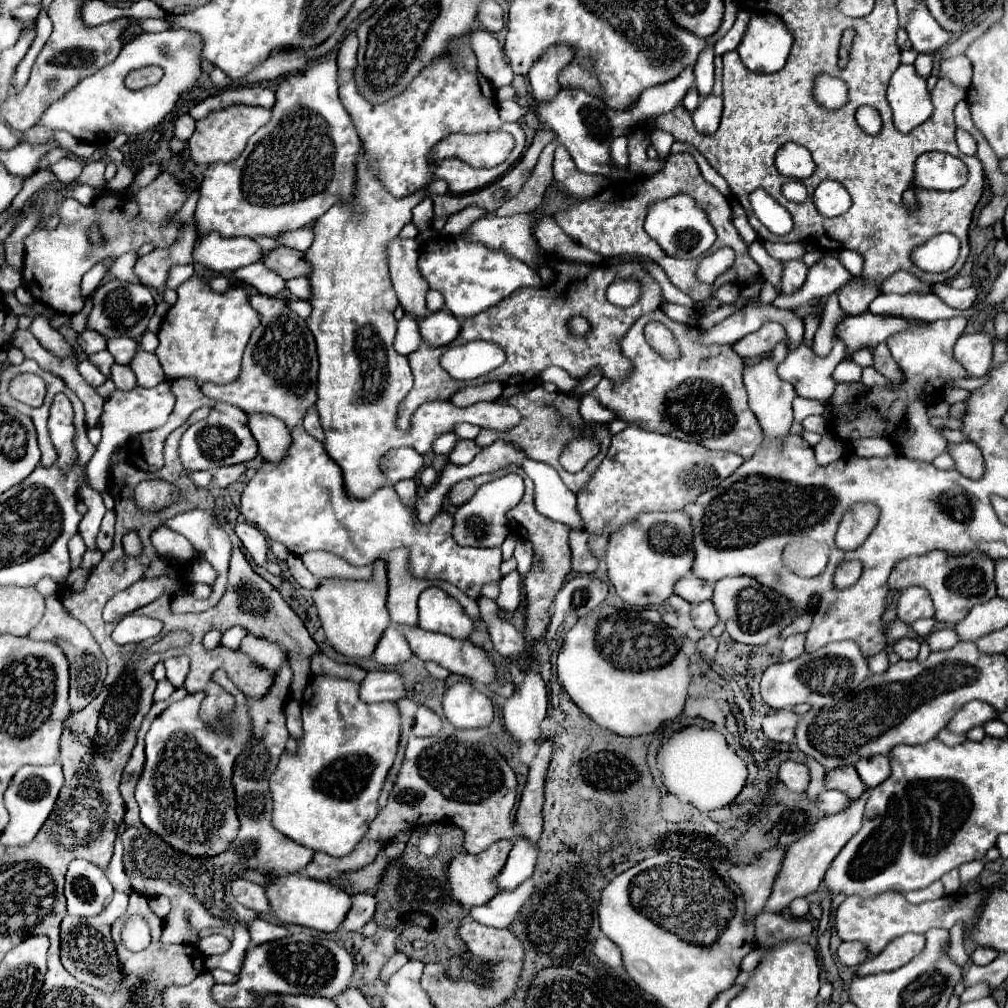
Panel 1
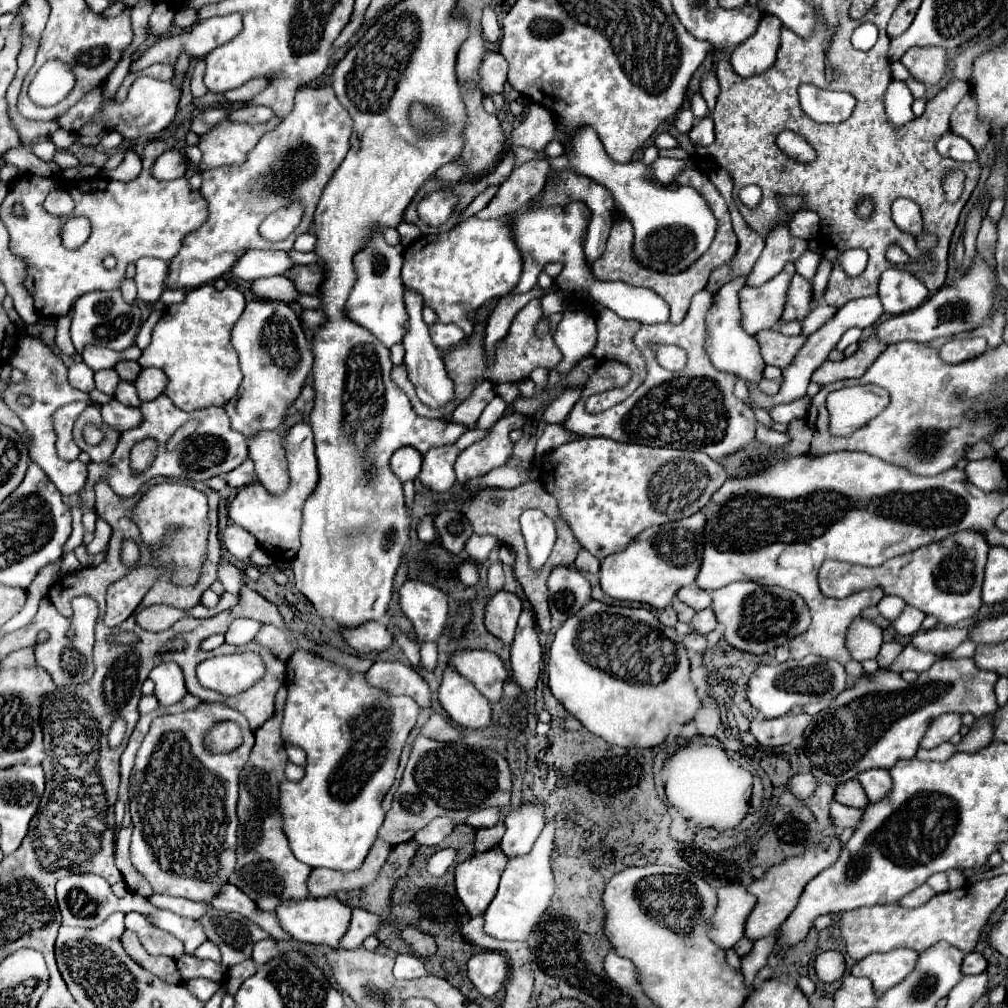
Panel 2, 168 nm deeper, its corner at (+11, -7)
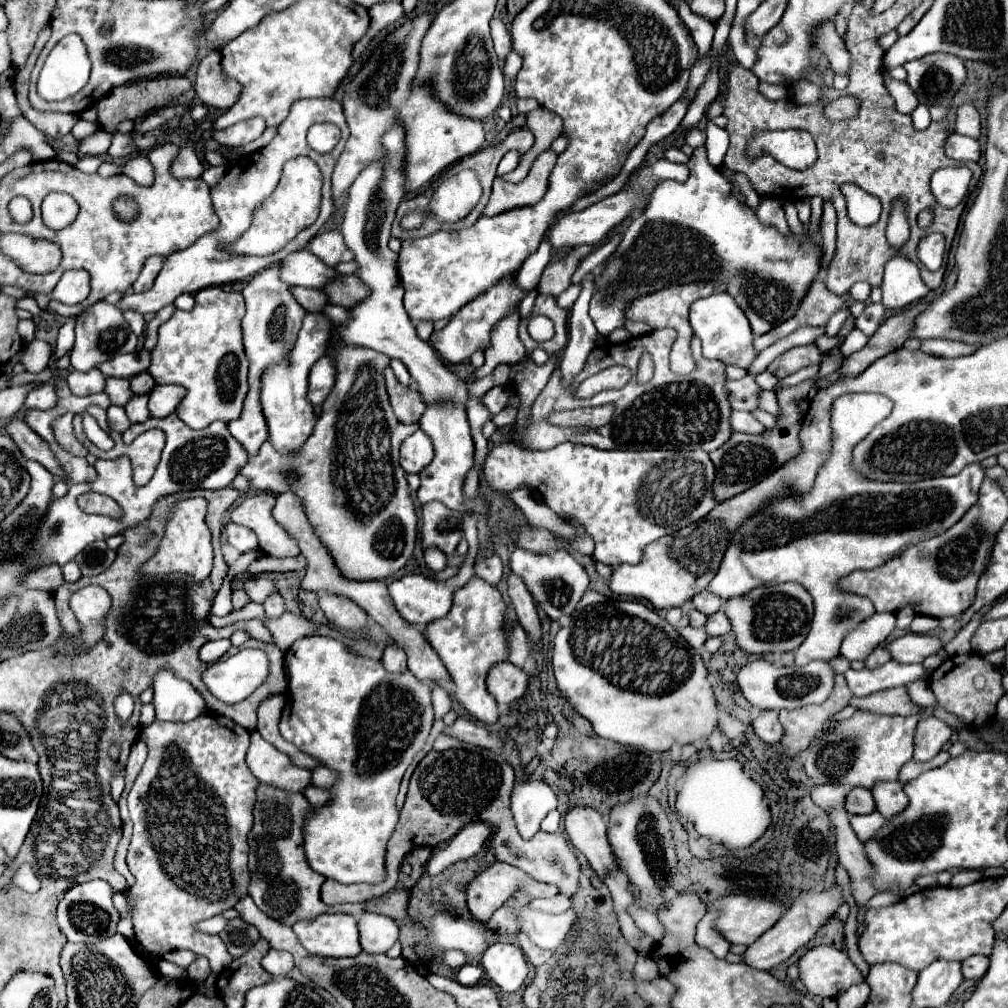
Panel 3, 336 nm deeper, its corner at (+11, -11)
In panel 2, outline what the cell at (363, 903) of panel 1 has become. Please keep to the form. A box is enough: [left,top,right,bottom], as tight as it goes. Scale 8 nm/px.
[341,909,381,949]

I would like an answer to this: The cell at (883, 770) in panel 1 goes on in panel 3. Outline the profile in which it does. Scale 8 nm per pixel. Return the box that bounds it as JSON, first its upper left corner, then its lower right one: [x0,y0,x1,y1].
[871,781,909,819]

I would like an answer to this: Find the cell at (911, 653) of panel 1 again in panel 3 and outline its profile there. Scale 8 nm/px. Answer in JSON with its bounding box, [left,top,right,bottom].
[865,647,891,669]

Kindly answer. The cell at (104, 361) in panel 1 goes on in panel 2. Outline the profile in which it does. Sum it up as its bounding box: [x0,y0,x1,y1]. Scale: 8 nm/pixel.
[95,369,119,395]

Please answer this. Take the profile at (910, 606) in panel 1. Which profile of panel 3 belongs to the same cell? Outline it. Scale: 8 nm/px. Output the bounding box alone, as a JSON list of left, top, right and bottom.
[911,615,939,633]

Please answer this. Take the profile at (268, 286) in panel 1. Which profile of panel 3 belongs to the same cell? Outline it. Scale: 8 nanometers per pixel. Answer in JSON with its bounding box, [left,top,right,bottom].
[291,287,327,313]

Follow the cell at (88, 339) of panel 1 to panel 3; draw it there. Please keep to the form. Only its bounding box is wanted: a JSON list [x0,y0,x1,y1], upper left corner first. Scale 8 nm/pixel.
[99,349,151,379]

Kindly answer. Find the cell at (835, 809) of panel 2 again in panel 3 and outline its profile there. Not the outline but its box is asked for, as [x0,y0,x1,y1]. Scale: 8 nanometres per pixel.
[851,813,887,841]

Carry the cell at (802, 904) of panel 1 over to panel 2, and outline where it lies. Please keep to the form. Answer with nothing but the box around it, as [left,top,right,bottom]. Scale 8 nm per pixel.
[741,933,777,985]

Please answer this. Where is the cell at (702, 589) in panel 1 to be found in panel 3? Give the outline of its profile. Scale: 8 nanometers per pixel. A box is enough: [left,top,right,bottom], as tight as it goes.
[691,591,721,615]

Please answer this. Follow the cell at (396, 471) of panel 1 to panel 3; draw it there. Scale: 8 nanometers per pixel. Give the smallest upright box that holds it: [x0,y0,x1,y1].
[401,429,433,473]

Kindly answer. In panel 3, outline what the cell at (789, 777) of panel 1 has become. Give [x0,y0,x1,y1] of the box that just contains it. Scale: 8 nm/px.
[811,785,851,809]

